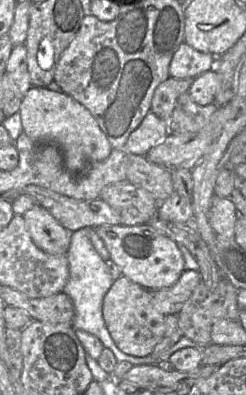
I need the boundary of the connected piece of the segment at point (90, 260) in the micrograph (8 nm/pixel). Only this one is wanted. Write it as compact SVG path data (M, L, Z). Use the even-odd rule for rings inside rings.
M82 228L82 229L79 229L79 230L77 230L77 231L72 232L71 240L70 240L70 247L69 247L69 249L68 249L68 251L67 251L67 253L66 253L66 255L67 255L68 264L69 264L69 279L68 279L68 281L67 281L67 283L66 283L65 287L64 287L64 289L63 289L63 292L69 296L69 298L71 299L71 301L72 301L72 303L73 303L73 306L74 306L74 318L73 318L73 321L72 321L72 326L73 326L73 328L74 328L75 330L83 330L83 331L85 331L85 332L87 332L87 333L89 333L89 334L92 334L92 335L96 336L96 337L102 342L104 348L108 348L108 349L110 349L110 350L114 353L114 355L115 355L116 360L117 360L118 363L119 363L119 362L124 362L124 361L126 361L126 362L130 362L131 364L136 365L136 366L139 366L139 365L147 365L147 364L157 364L158 362L163 361L163 360L169 361L170 357L171 357L175 352L177 352L177 351L179 351L179 350L181 350L181 349L183 349L183 348L188 348L188 347L192 347L192 348L193 348L193 347L196 347L196 346L197 346L196 343L193 342L192 340L190 340L190 339L186 338L186 337L182 337L182 338L181 338L177 343L175 343L170 349L168 349L167 351L163 352L163 353L160 355L159 361L157 361L155 358L153 358L153 357L151 356L151 354L148 355L148 356L145 356L145 357L135 357L135 356L131 356L131 355L127 355L127 354L123 353L123 352L116 346L116 344L114 343L114 341L113 341L113 339L112 339L112 337L111 337L111 335L110 335L110 332L108 331L108 329L107 329L107 327L106 327L106 324L105 324L105 321L104 321L104 318L103 318L103 312L102 312L102 302L103 302L103 298L104 298L105 294L108 292L108 290L110 289L110 287L112 286L114 280L113 280L111 274L109 273L108 267L106 266L106 262L100 257L100 255L97 253L97 251L95 250L94 246L92 245L91 241L90 241L90 238L89 238L89 236L88 236L88 232L87 232L87 230L86 230L85 228Z

